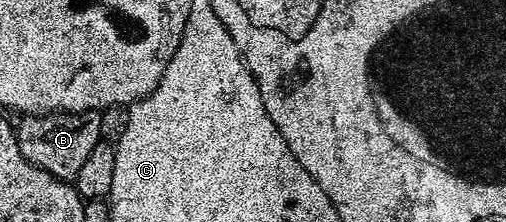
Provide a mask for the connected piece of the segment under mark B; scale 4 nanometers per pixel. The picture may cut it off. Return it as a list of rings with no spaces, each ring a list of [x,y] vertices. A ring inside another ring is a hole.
[[[55,111],[53,115],[25,116],[21,120],[23,123],[17,124],[16,127],[20,153],[24,153],[24,157],[32,165],[52,173],[54,179],[72,181],[80,173],[80,168],[84,165],[85,159],[88,158],[88,153],[92,153],[92,149],[96,149],[96,145],[103,142],[100,133],[101,120],[101,114],[97,111]]]

